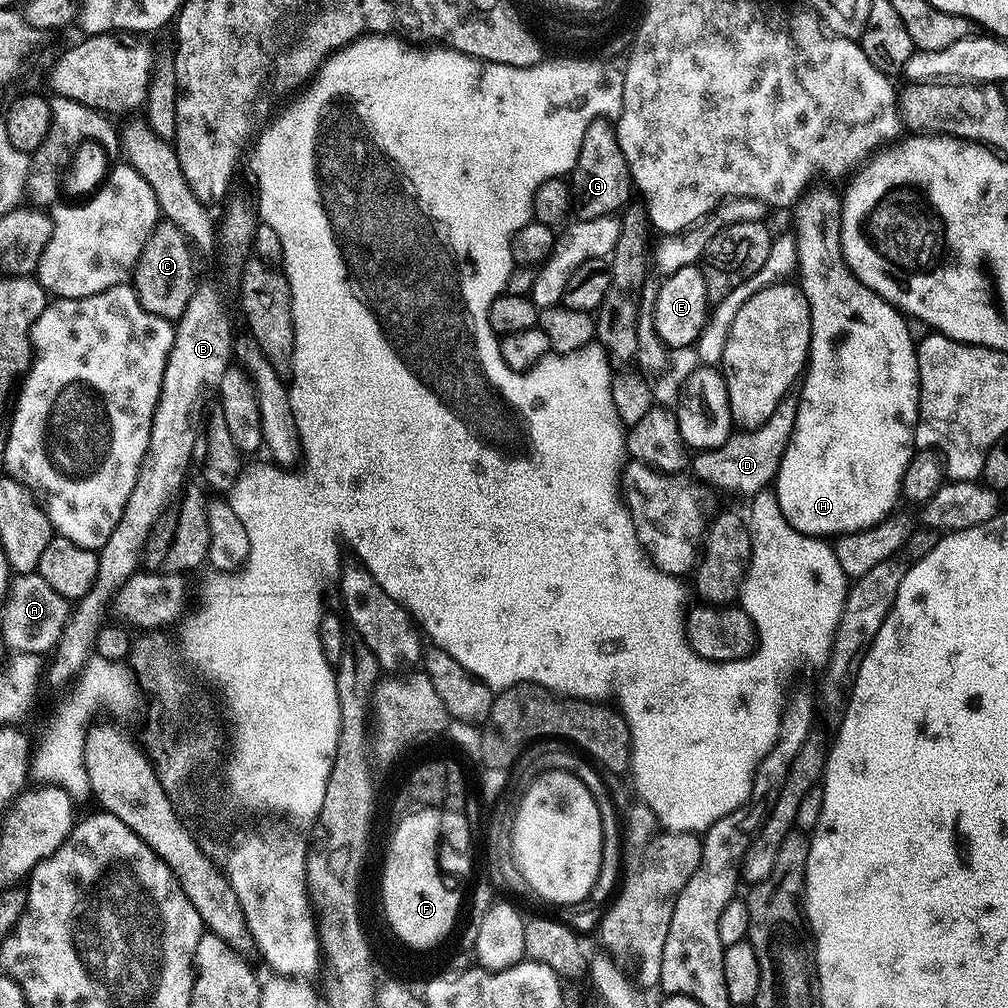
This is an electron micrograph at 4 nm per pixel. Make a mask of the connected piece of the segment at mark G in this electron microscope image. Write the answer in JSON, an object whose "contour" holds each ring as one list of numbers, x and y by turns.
{"contour":[[602,118,595,120,586,130,578,158,570,169,570,208,575,219,593,220,619,213,633,192,632,175,616,141,613,125]]}

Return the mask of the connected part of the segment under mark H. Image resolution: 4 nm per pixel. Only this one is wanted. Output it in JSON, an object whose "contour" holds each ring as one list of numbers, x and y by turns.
{"contour":[[810,190,804,194,794,205,796,212,796,228,794,234,797,238,797,248,799,250,798,269,799,288,804,291,804,296,810,306,810,322,812,323,812,344,808,347,808,362,806,371,802,376,802,383,799,385,798,393,800,405,798,406,797,421,794,422,793,436,786,446,785,453,782,454,781,465,778,466,774,481,774,491,776,501,790,526,794,526,800,532,805,532,807,536,819,536,821,538,837,538,846,535,848,532,864,531,882,523,893,515,892,507,896,500,901,499,900,483,902,474,906,474,908,464,914,455,914,433,916,422,920,418,920,379,918,378,918,364,916,362,917,341,912,340,912,332,908,329,909,321,903,312,893,304,888,304,874,290,870,290,855,276,844,257,842,250,842,218,840,210,842,200,839,195,834,196,830,192,815,192]]}

